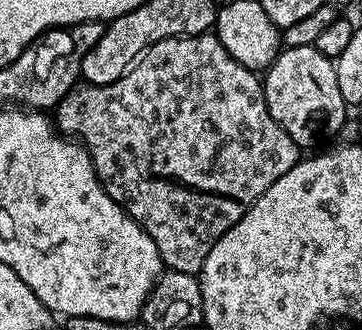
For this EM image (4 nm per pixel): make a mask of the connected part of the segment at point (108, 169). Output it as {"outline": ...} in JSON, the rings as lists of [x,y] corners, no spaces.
{"outline":[[[213,32],[198,33],[195,37],[169,37],[151,45],[127,69],[125,75],[116,79],[116,83],[75,85],[68,96],[56,106],[56,128],[59,133],[70,139],[77,139],[85,147],[94,164],[98,182],[109,197],[149,235],[152,243],[156,243],[163,266],[167,270],[175,269],[181,273],[198,275],[204,267],[204,259],[208,259],[208,251],[212,251],[216,242],[249,211],[256,199],[264,195],[264,191],[268,191],[268,187],[272,187],[272,183],[276,183],[276,179],[280,179],[280,175],[292,171],[294,164],[300,160],[300,147],[292,139],[292,135],[288,135],[288,131],[284,131],[284,127],[280,127],[280,123],[272,119],[262,86],[259,74],[236,63],[236,59],[232,59],[232,55],[224,51],[220,39]]]}

